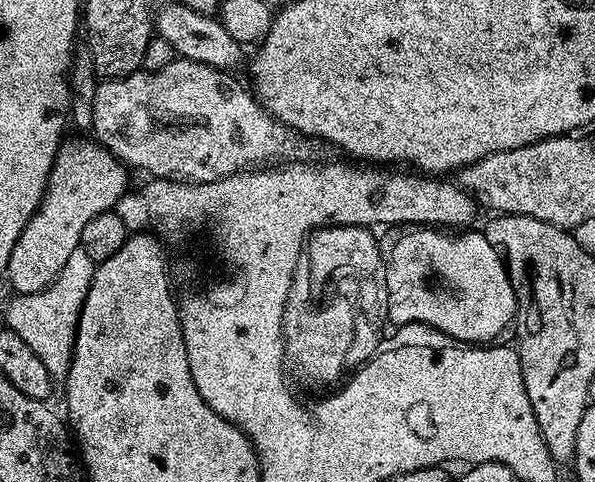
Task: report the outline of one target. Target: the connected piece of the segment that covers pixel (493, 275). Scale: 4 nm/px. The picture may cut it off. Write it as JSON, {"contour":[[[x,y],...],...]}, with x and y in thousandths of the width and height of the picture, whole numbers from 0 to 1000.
{"contour":[[[787,477],[771,504],[758,504],[724,529],[724,548],[731,556],[731,577],[738,583],[738,604],[731,604],[731,670],[745,678],[745,670],[758,670],[765,678],[765,695],[785,695],[785,703],[813,703],[818,714],[832,703],[866,662],[866,643],[872,637],[872,620],[866,614],[866,595],[852,573],[854,548],[834,512],[810,477]]]}

